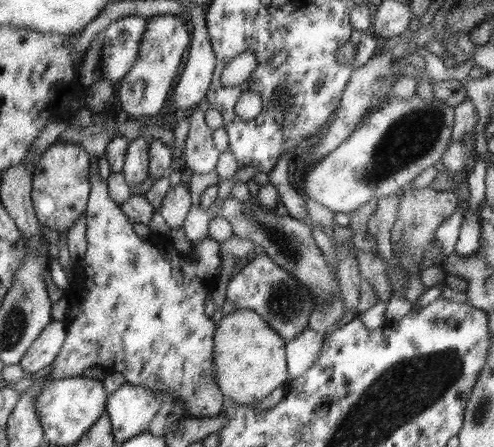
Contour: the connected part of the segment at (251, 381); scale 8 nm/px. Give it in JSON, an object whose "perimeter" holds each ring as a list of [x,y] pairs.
{"perimeter":[[[236,308],[226,314],[218,322],[213,335],[213,368],[216,368],[215,383],[224,394],[228,403],[240,405],[256,405],[274,392],[279,392],[288,381],[287,358],[285,340],[276,333],[265,319],[256,312],[248,309]]]}

